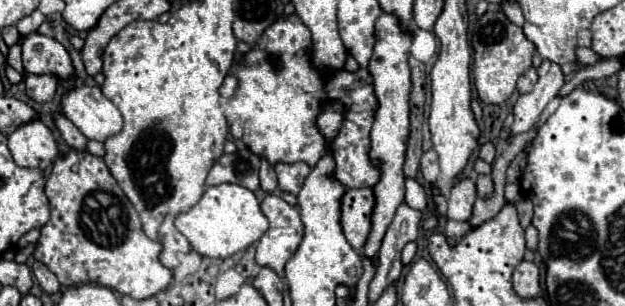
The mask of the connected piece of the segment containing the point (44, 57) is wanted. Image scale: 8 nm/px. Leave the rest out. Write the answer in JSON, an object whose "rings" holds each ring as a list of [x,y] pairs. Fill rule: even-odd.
{"rings":[[[31,32],[23,40],[23,68],[29,74],[55,74],[59,78],[73,74],[73,64],[63,44],[39,32]]]}

